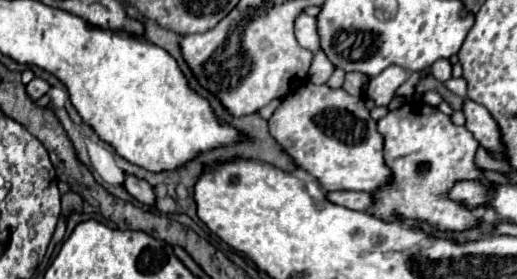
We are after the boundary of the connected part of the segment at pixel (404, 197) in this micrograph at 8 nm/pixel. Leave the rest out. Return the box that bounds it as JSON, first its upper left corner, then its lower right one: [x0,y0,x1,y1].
[372,101,486,231]

